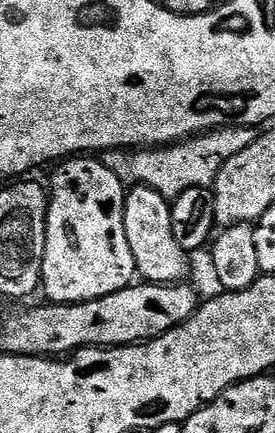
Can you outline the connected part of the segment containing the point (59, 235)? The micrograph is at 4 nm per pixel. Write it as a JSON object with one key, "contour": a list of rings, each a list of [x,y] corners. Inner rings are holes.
{"contour":[[[70,157],[47,183],[47,237],[41,287],[50,304],[86,303],[130,286],[137,275],[135,257],[123,230],[126,184],[97,157]]]}

